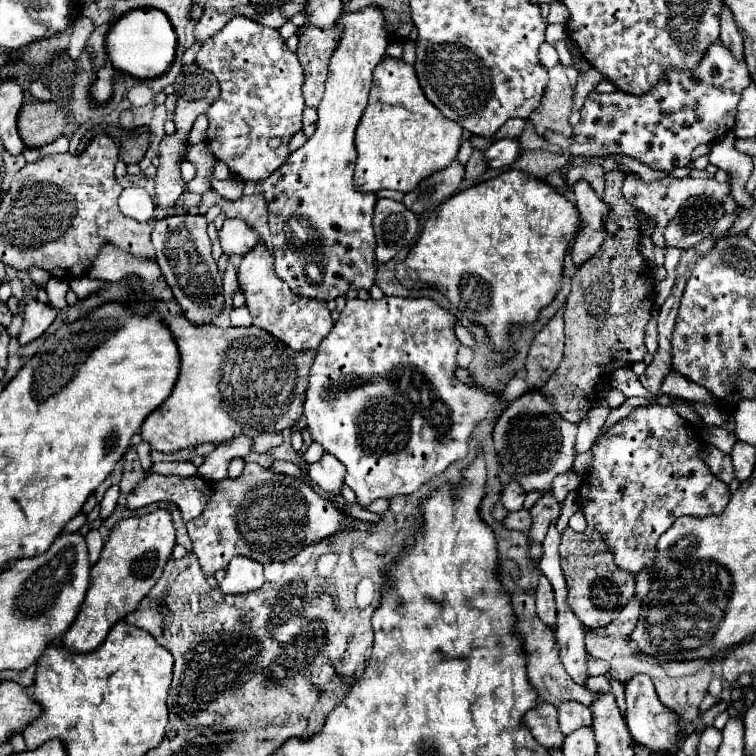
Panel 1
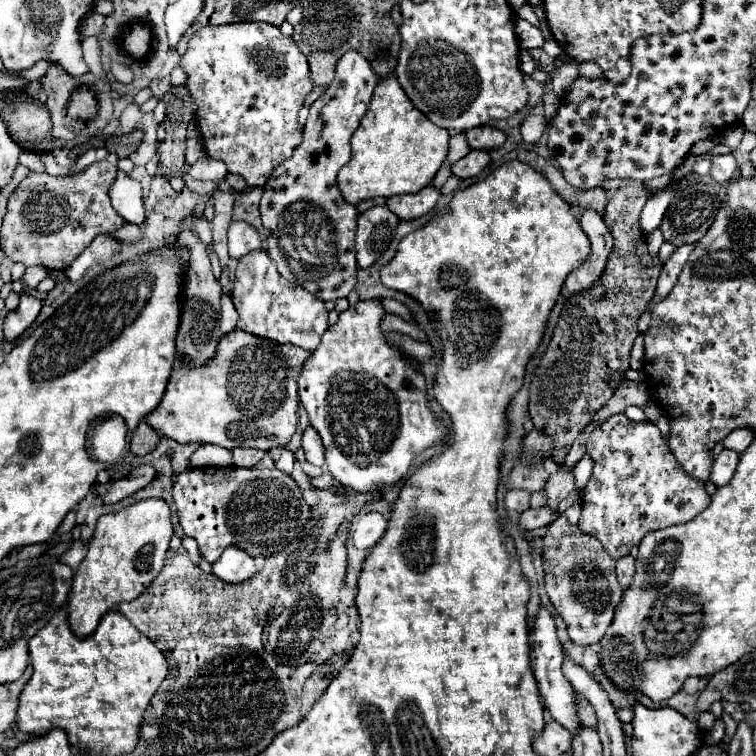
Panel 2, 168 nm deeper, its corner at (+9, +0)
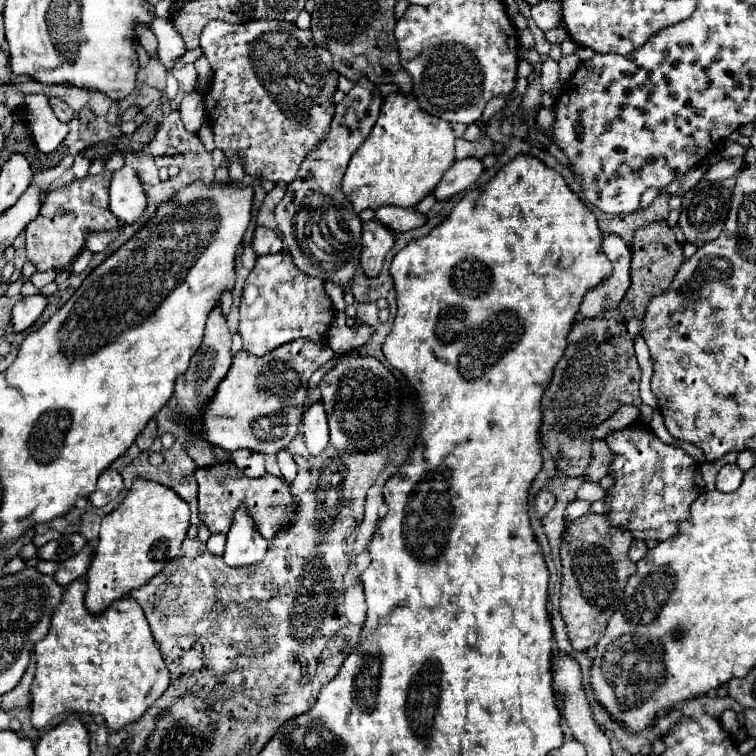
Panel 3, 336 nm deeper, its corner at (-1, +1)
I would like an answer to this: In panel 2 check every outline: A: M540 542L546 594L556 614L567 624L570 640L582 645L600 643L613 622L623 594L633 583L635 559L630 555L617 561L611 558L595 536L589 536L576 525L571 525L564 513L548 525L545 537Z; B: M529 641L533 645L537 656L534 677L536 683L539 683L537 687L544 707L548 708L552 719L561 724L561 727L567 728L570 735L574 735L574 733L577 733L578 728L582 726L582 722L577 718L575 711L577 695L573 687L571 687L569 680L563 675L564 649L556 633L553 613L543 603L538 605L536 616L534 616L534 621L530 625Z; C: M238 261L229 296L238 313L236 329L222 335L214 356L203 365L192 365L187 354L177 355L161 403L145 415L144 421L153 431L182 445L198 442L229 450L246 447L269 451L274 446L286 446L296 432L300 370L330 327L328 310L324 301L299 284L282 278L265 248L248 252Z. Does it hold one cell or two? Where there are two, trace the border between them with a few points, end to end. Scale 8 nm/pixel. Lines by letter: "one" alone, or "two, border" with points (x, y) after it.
A: two, border (616, 561), (615, 575), (619, 587), (624, 592)
B: one
C: two, border (236, 328), (239, 327), (251, 334), (272, 339), (279, 343), (299, 345), (311, 352)

